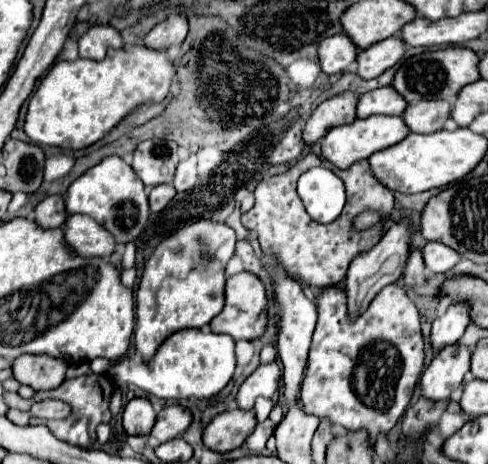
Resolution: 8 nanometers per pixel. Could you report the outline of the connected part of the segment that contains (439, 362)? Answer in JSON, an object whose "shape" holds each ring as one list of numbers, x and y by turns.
{"shape":[[448,345,436,351,432,363,424,371,420,385,428,399,448,399,450,391,460,387,470,369,470,349,466,345]]}

